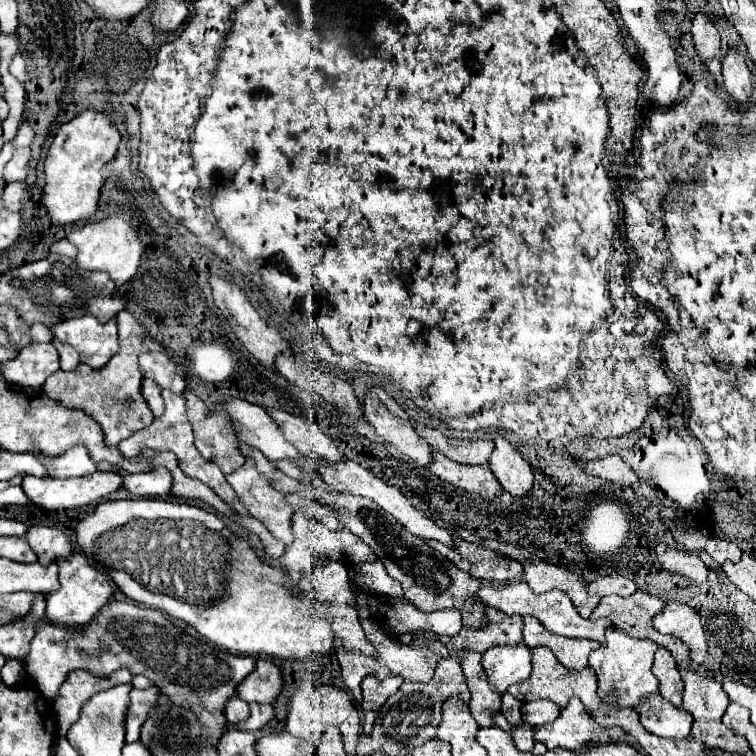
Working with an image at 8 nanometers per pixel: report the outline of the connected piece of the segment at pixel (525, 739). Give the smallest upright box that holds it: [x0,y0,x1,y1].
[512,723,534,751]

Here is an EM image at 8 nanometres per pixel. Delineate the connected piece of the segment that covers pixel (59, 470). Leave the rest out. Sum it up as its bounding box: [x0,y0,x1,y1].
[32,445,98,479]

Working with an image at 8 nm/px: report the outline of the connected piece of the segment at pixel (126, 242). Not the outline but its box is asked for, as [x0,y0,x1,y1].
[66,215,144,285]

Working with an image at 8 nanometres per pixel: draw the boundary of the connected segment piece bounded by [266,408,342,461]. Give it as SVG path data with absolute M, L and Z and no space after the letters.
M267 408L270 417L280 425L284 437L304 455L322 455L328 461L342 459L342 453L338 451L336 443L320 433L320 429L296 415L290 415L281 409Z

